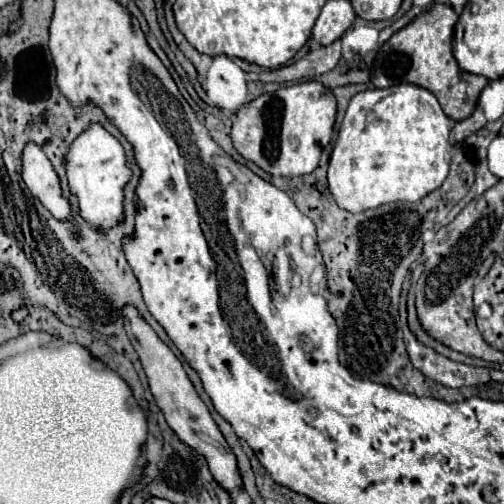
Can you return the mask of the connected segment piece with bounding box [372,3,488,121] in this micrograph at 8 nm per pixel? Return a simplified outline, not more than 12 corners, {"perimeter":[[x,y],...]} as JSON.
{"perimeter":[[438,5],[378,49],[376,87],[412,83],[450,119],[472,115],[488,79],[452,55],[458,15]]}

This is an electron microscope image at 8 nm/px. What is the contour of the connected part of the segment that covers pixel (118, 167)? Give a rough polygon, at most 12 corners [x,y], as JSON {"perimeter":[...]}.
{"perimeter":[[90,123],[64,153],[70,193],[98,231],[124,221],[122,143]]}

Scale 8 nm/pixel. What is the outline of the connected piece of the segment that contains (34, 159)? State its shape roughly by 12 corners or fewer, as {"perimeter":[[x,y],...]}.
{"perimeter":[[36,143],[22,151],[22,179],[56,219],[70,217],[58,175]]}

